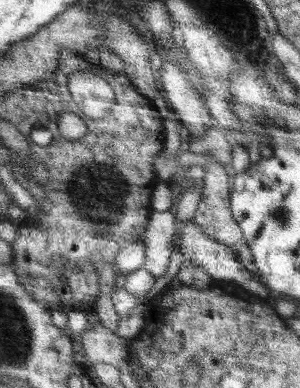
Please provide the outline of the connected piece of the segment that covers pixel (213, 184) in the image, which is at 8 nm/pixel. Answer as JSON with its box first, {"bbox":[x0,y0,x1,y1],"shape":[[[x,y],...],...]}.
{"bbox":[179,152,262,282],"shape":[[[189,152],[181,155],[179,163],[181,165],[181,169],[188,168],[193,165],[200,165],[205,171],[203,176],[205,186],[202,190],[200,203],[192,218],[194,225],[197,226],[197,228],[201,230],[208,239],[232,248],[240,266],[243,266],[245,269],[252,272],[256,279],[262,282],[258,269],[254,266],[252,254],[248,249],[246,240],[244,240],[244,235],[240,230],[240,226],[234,220],[231,213],[230,196],[232,188],[232,173],[229,168],[226,168],[225,165],[212,158],[212,156],[200,155],[195,152]]]}

